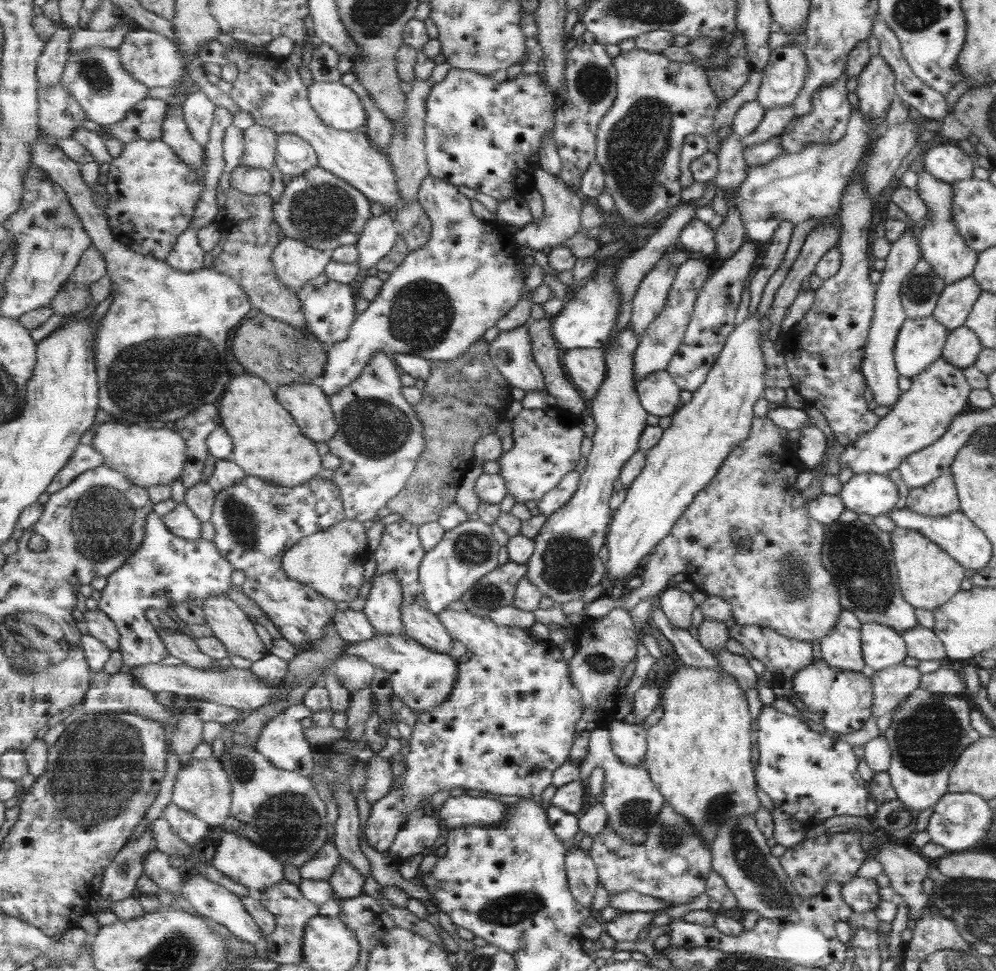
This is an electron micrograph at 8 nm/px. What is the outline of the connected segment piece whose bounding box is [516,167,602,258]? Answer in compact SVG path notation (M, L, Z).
M540 167L536 170L535 179L536 188L543 195L545 201L544 217L519 229L516 236L518 244L539 251L546 246L554 247L564 244L572 248L578 258L592 258L600 250L602 244L584 232L583 210L585 205L582 204L582 198L572 188L568 188L568 184L562 180L560 174L552 174L550 170Z

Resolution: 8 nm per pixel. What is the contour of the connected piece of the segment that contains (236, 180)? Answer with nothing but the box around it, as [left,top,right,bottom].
[226,164,274,195]

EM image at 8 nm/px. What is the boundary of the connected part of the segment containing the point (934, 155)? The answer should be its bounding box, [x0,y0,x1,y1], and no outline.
[921,143,975,184]

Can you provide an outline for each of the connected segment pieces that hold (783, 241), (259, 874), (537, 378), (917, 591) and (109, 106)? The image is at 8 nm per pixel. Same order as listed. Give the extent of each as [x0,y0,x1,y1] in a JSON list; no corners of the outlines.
[[748,221,795,316],[213,831,285,893],[491,320,547,393],[890,527,965,611],[62,46,151,126]]

